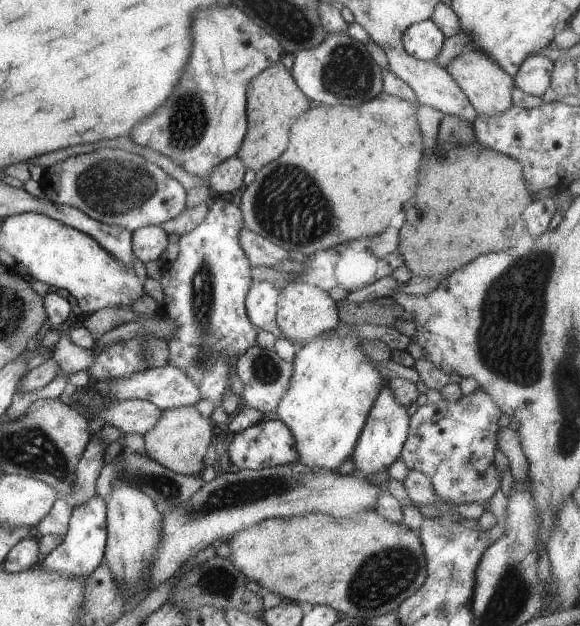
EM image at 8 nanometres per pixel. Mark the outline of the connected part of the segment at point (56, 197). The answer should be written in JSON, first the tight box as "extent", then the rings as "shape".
{"extent":[39,148,187,232],"shape":[[[102,148],[71,156],[45,168],[39,184],[50,202],[72,206],[98,222],[120,226],[130,232],[150,225],[161,226],[187,209],[187,192],[178,180],[164,172],[160,166],[124,149]]]}

